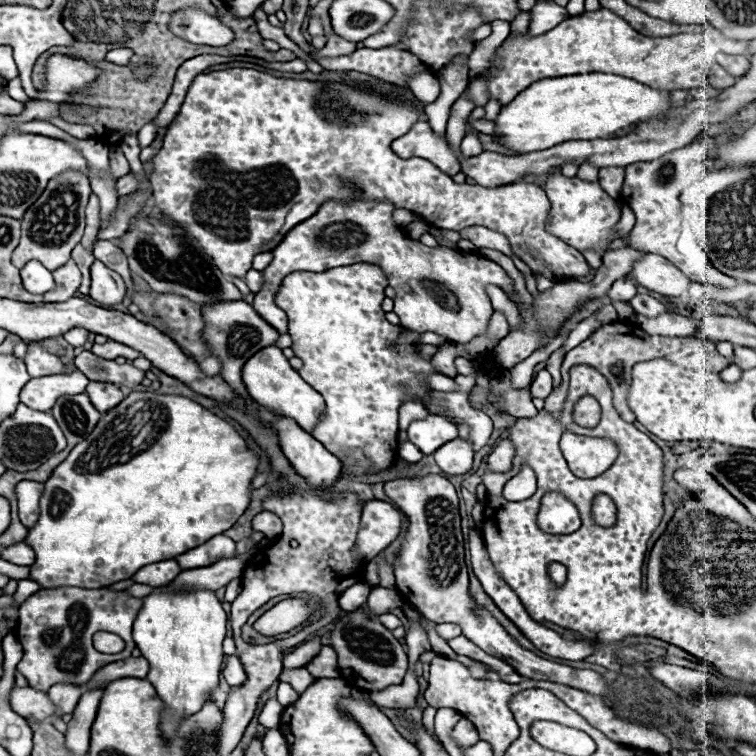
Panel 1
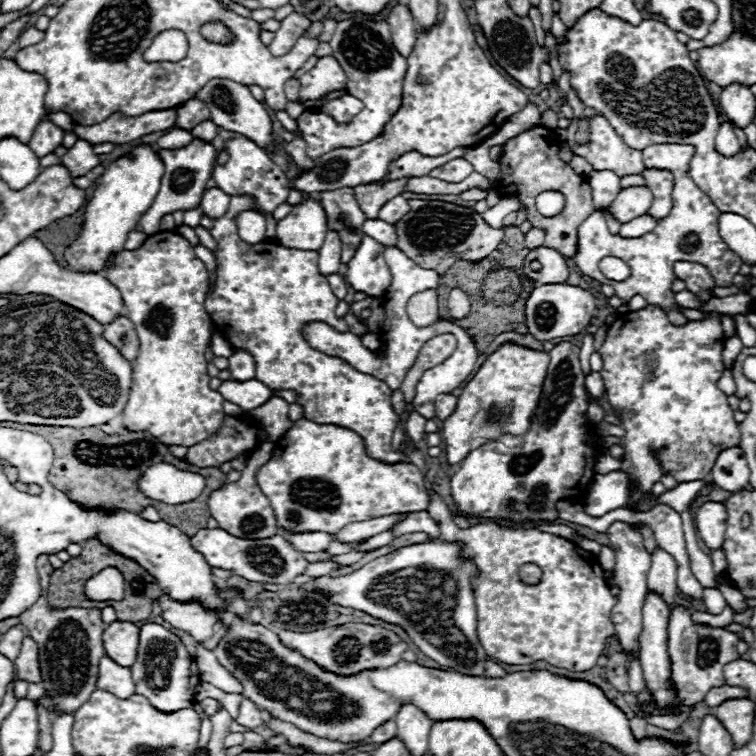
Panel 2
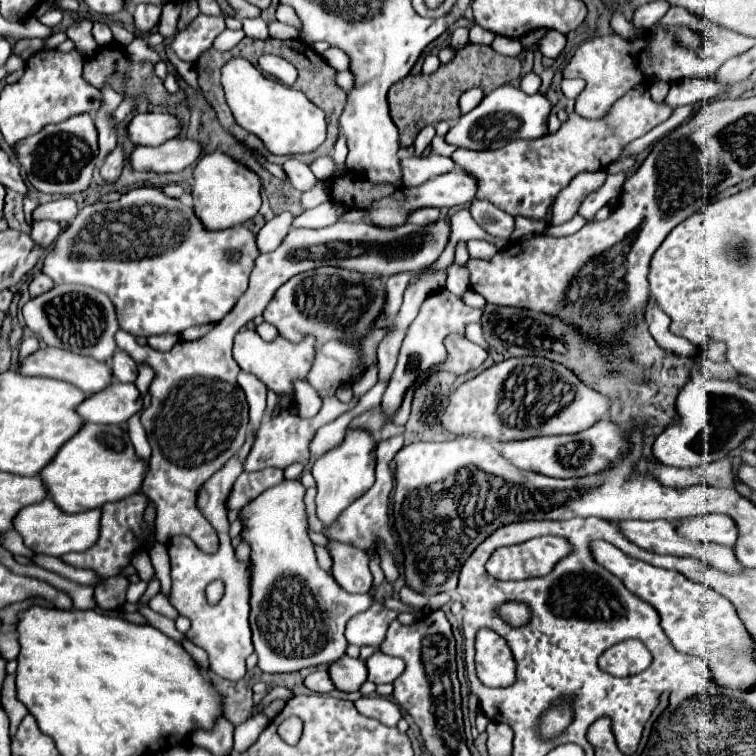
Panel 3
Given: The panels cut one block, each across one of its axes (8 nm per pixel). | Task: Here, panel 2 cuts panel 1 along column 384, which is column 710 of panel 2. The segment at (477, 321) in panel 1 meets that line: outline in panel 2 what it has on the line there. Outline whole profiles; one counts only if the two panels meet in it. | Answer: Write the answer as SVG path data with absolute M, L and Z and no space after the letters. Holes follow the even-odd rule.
M652 144L642 150L642 162L646 168L668 168L674 174L674 192L672 192L672 212L658 222L658 226L640 236L640 238L622 238L620 234L610 234L602 210L594 210L578 228L578 254L576 254L576 266L584 276L590 276L602 284L608 284L616 290L616 296L628 302L632 296L640 294L648 300L648 304L654 304L662 308L668 316L668 320L676 326L682 326L688 322L688 318L678 312L678 304L674 300L672 282L674 276L674 262L698 262L708 268L712 274L716 286L732 286L732 278L738 274L740 266L744 264L718 234L718 214L720 210L696 188L696 184L686 176L690 158L694 156L694 146L690 144ZM606 256L616 256L624 260L632 274L624 282L614 282L602 276L598 262Z

